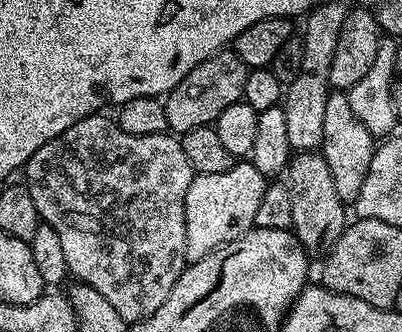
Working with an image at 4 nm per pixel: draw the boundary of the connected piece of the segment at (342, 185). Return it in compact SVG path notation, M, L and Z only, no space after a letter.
M334 90L327 97L323 116L323 141L319 153L325 158L327 169L331 169L331 181L335 181L335 193L346 205L356 204L359 189L367 181L367 169L371 169L371 157L375 150L375 137L355 117L351 101L344 91Z

